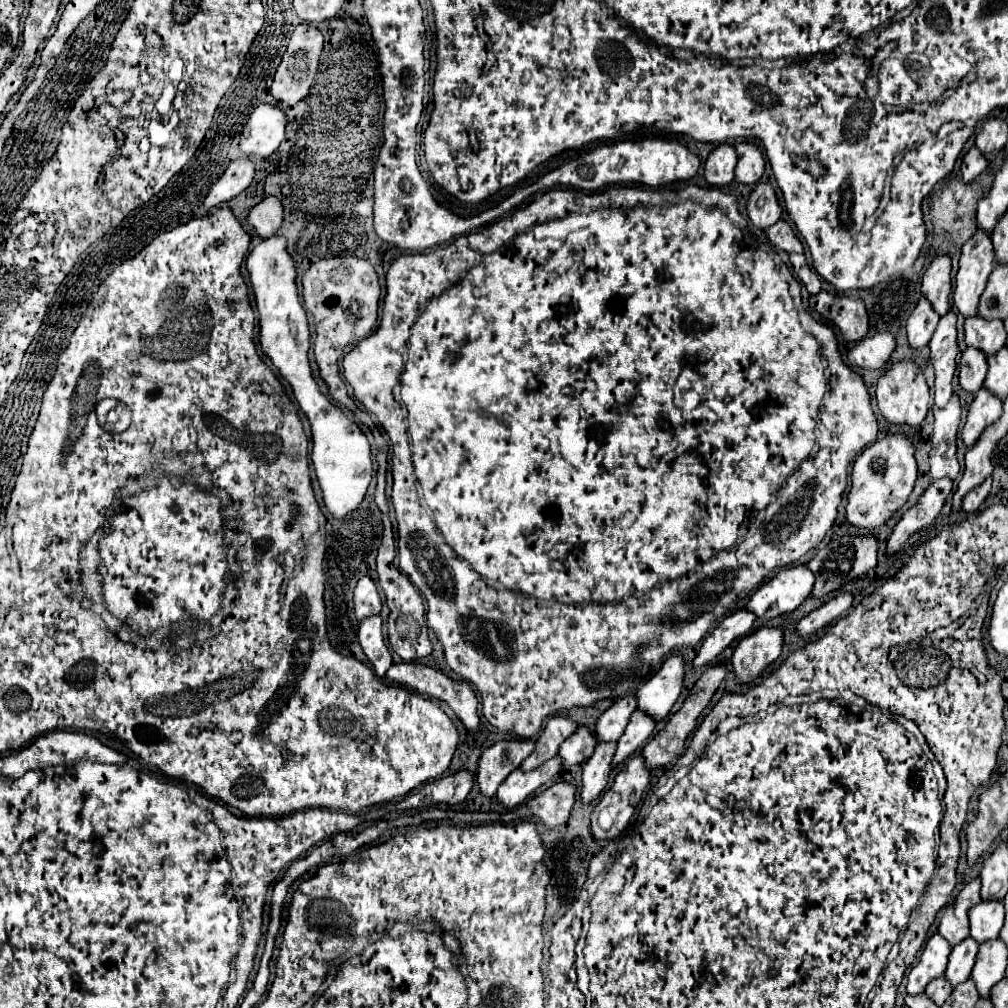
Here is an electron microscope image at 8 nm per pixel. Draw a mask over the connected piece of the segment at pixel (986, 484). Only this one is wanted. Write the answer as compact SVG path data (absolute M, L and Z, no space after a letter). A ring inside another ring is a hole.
M987 476L987 478L983 480L983 484L979 484L977 488L973 488L973 490L963 498L963 510L965 510L965 512L975 512L975 510L983 504L983 500L987 498L989 490L991 490L991 476Z

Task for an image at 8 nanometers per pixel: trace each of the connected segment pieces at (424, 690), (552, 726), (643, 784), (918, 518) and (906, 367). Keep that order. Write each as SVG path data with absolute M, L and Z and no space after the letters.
M413 660L413 662L399 662L399 664L393 664L393 666L387 670L387 680L389 680L389 682L395 682L395 684L403 684L403 686L407 686L407 688L411 688L411 690L417 690L417 692L421 692L421 694L427 694L427 696L431 696L431 698L437 698L437 700L447 702L447 704L453 708L453 712L457 714L457 718L463 722L463 726L465 726L467 730L475 730L475 728L479 728L479 724L481 724L481 718L479 718L479 714L477 714L479 702L477 702L477 696L475 696L473 688L471 688L469 684L461 682L461 680L449 678L449 676L447 676L445 672L441 672L441 670L435 670L435 668L425 666L425 664L421 664L421 662L415 662L415 660Z
M555 716L547 722L545 730L541 732L541 736L537 738L537 746L535 750L527 756L527 760L523 760L521 768L523 770L533 770L537 766L541 766L543 762L547 762L549 758L553 758L559 752L561 742L565 742L565 738L569 734L573 734L577 728L577 722L567 718L567 716Z
M641 754L627 758L619 766L611 788L605 790L605 794L601 796L601 802L595 806L595 810L591 814L591 834L599 840L617 838L629 824L629 820L635 812L635 806L641 802L641 796L643 796L643 790L647 788L647 784L649 784L649 768L645 764L645 758Z
M939 478L939 480L929 484L929 488L919 496L919 502L915 506L911 506L901 516L897 526L893 528L893 534L891 534L889 544L887 544L891 554L897 552L913 532L929 526L937 518L939 510L945 504L945 498L949 496L951 490L953 490L953 482L949 478Z
M911 360L895 362L877 382L877 404L881 414L891 424L921 424L929 410L929 388L921 368Z

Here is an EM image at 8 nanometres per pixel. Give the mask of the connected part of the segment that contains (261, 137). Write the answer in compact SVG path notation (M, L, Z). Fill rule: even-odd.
M259 104L241 132L241 152L249 158L269 158L283 142L285 112L273 104Z

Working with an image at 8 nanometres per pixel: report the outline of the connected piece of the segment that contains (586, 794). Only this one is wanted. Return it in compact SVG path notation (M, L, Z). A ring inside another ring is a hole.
M599 742L593 756L585 762L583 788L581 788L581 798L585 804L595 800L597 794L601 794L601 790L607 786L615 748L617 748L617 742Z

